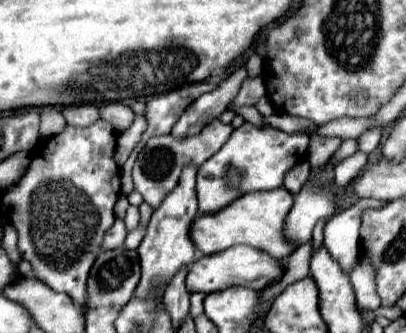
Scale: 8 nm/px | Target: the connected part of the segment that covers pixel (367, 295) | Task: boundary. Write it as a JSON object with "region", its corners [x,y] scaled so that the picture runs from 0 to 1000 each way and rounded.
{"region":[[[884,778],[884,790],[874,796],[874,808],[860,826],[884,922],[889,916],[899,928],[933,928],[938,922],[938,898],[929,892],[919,832],[924,832],[924,808],[914,808],[904,790],[889,790],[889,778]]]}

